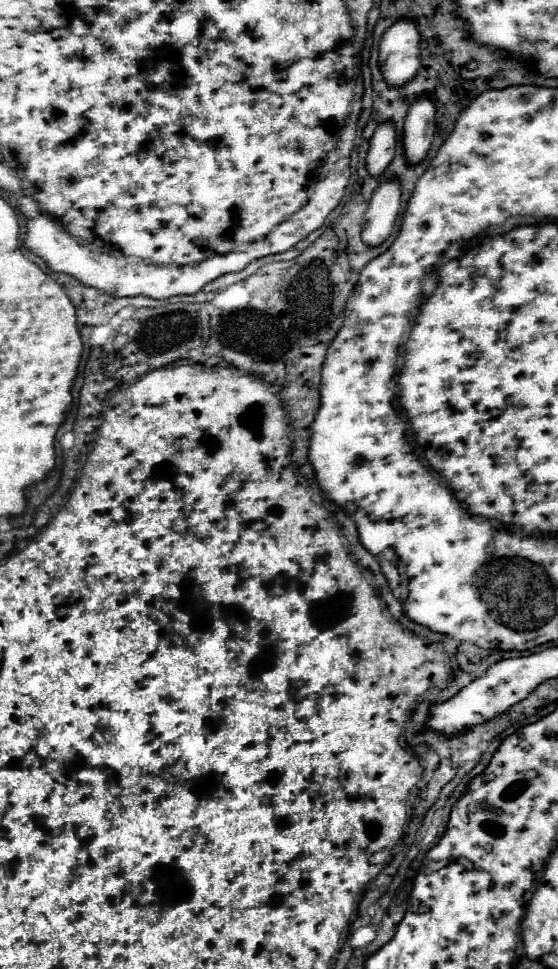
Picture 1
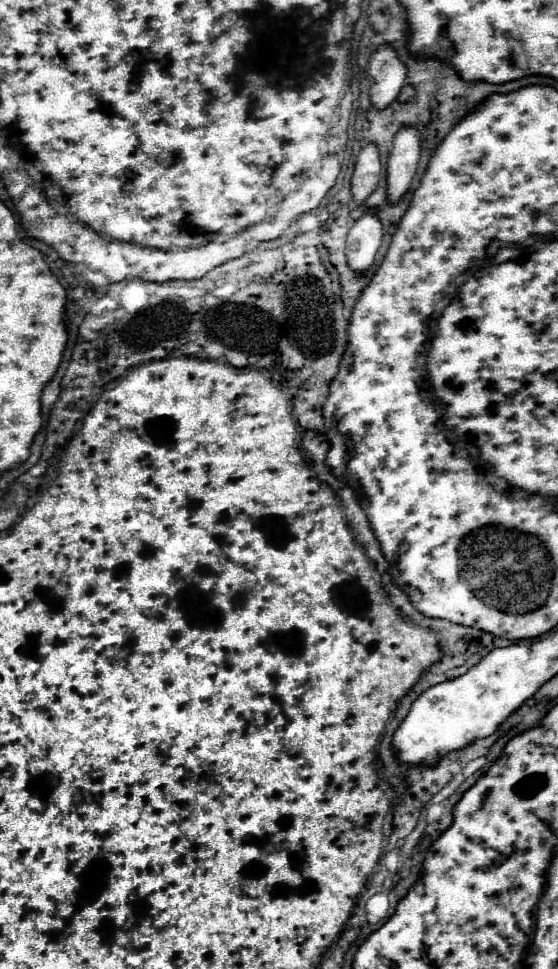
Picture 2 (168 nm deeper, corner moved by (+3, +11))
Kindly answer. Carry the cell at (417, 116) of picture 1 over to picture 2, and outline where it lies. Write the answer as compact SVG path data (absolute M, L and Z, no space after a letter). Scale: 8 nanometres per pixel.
M404 125L396 137L388 157L388 199L400 201L410 189L420 159L420 137L414 125Z

